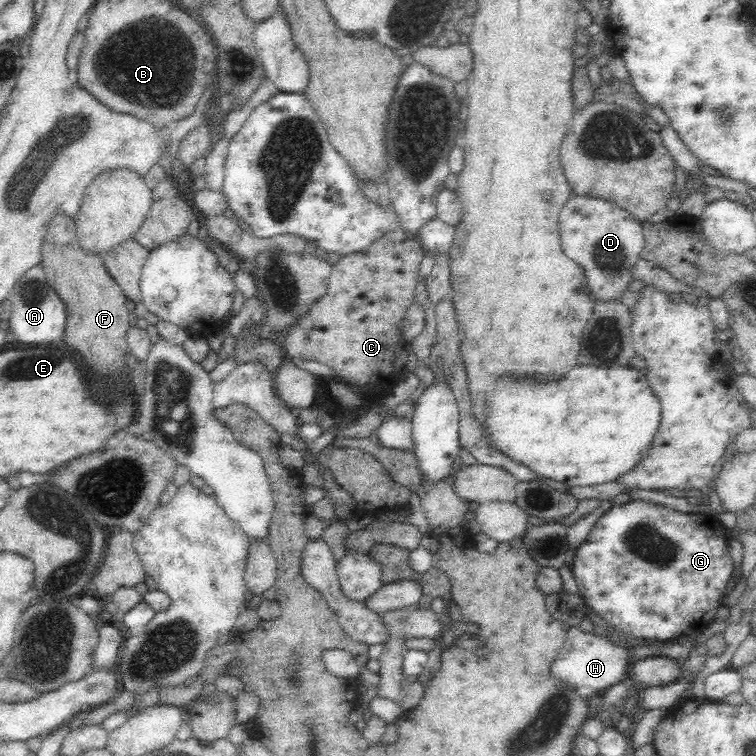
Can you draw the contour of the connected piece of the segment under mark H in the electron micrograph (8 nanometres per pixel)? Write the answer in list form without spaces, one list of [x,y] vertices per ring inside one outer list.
[[[574,625],[567,631],[566,643],[562,651],[558,652],[556,660],[550,664],[547,674],[581,694],[602,694],[608,687],[620,683],[624,678],[624,671],[630,661],[628,650],[629,648],[618,645],[610,637],[598,636],[594,632],[582,633]]]

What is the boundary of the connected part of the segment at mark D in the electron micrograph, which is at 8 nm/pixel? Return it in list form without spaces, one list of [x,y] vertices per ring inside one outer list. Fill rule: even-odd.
[[[570,196],[560,212],[562,252],[582,266],[586,288],[595,302],[621,302],[632,280],[632,268],[642,260],[642,223],[613,202],[589,196]]]

